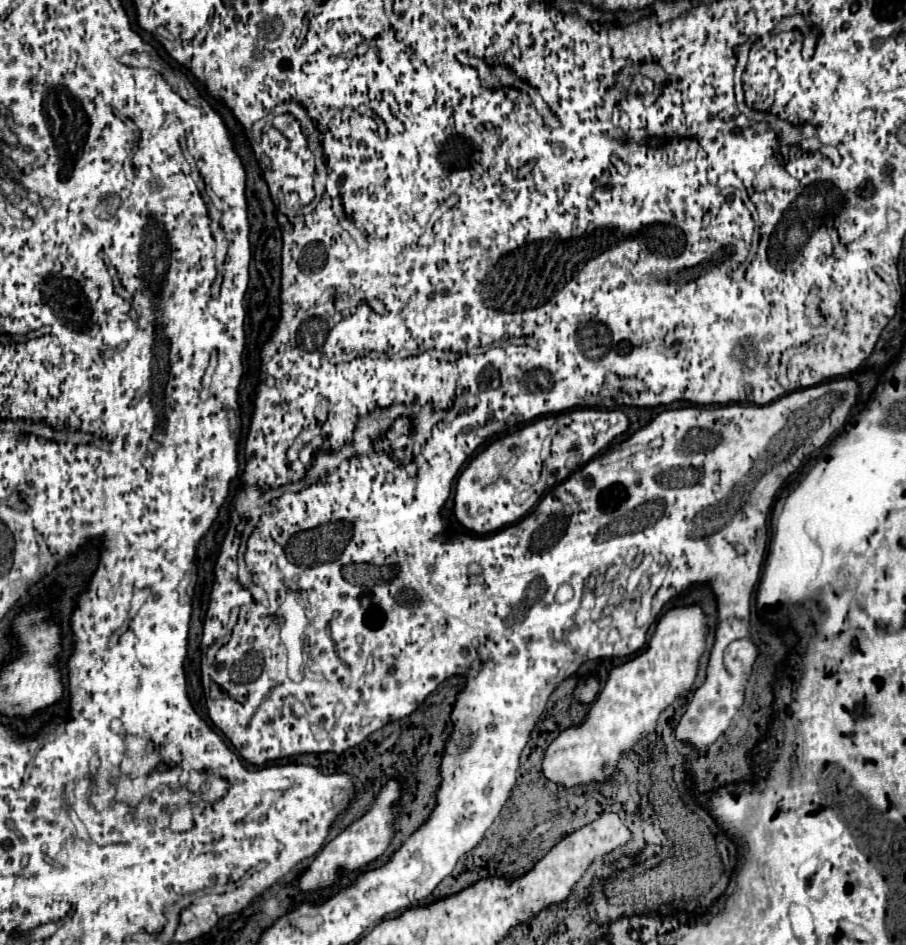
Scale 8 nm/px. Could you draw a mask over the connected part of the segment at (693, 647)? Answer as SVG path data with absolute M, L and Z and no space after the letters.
M698 604L668 610L660 618L648 650L610 670L608 682L592 704L584 724L564 730L550 742L542 760L544 776L564 786L608 780L608 772L616 770L616 762L622 754L632 750L640 736L654 732L662 710L692 688L698 658L706 642L706 630L706 616Z

